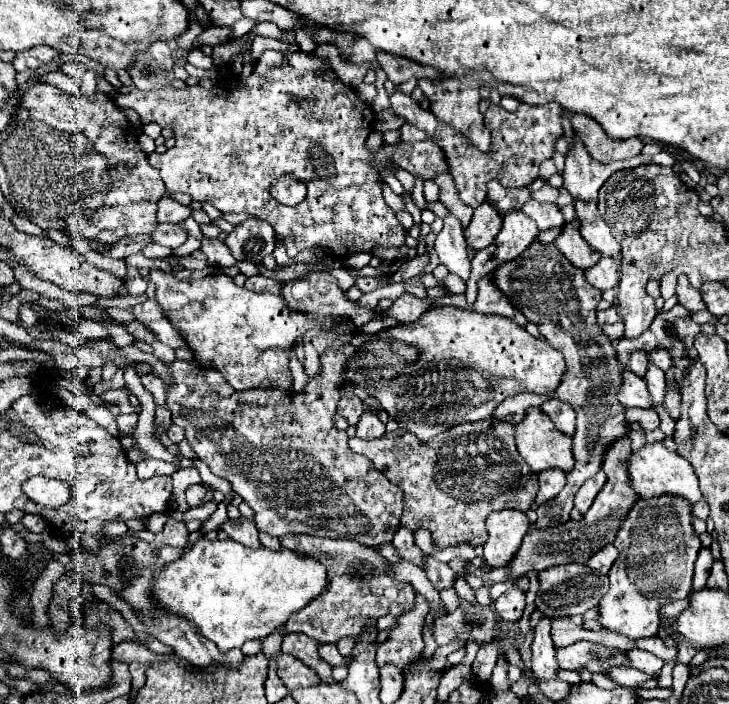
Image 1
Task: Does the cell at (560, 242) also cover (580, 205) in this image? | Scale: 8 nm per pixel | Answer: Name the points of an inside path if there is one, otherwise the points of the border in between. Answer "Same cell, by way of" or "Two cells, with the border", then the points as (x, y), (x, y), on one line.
Two cells, with the border (577, 219), (579, 220), (580, 234), (584, 237), (584, 240), (588, 241), (588, 244), (594, 250), (600, 252), (601, 257)

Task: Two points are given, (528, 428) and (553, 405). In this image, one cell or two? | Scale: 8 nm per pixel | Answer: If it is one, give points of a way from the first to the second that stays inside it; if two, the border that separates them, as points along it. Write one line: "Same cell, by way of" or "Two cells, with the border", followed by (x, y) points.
Two cells, with the border (540, 407), (562, 434), (573, 437)

